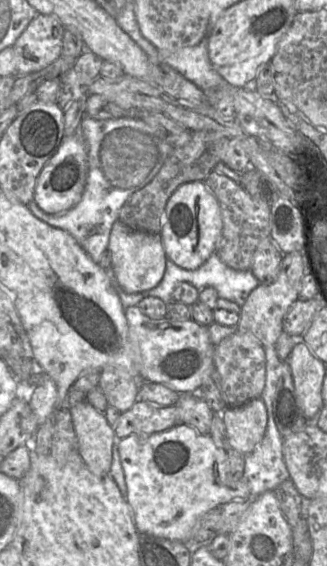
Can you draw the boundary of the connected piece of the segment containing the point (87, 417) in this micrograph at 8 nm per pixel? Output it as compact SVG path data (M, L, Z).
M87 400L78 402L69 409L77 438L78 451L82 460L95 476L107 476L110 474L112 461L114 429L108 424L104 413L96 410Z

